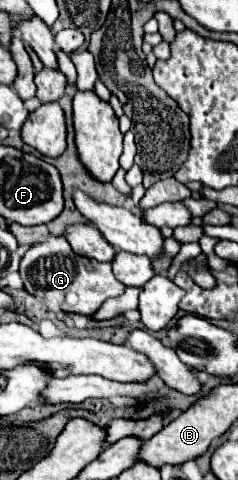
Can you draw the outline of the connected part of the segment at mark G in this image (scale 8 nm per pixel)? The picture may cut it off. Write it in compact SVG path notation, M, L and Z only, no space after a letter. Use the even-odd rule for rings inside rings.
M50 235L48 241L34 245L34 249L28 249L20 261L20 275L28 293L44 299L48 305L58 305L66 313L94 315L106 299L118 297L126 289L114 277L112 265L80 257L72 251L68 239L62 235Z

